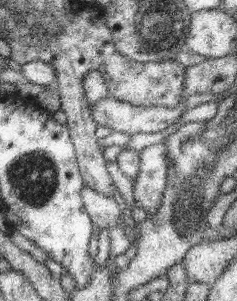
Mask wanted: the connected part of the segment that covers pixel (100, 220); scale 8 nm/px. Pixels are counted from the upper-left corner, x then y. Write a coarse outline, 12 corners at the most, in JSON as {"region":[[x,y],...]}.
{"region":[[87,185],[81,194],[100,229],[122,227],[119,200]]}

